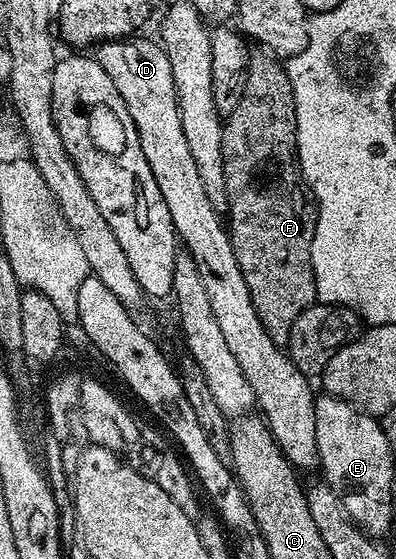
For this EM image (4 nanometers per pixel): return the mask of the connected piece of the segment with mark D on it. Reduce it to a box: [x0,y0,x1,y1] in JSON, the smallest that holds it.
[93,35,318,471]

